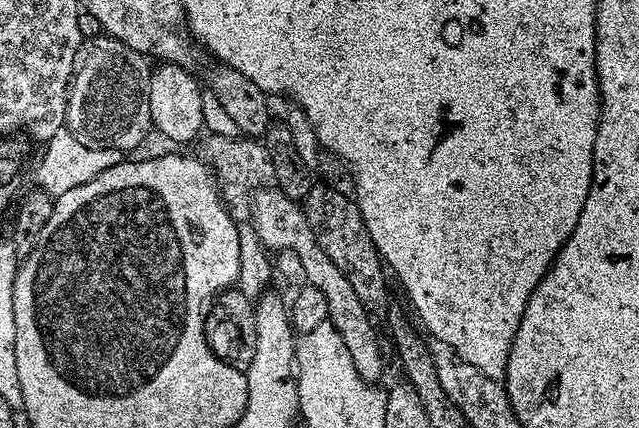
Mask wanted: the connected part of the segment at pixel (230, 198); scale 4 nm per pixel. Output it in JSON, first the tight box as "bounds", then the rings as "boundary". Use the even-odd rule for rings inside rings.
{"bounds":[199,133,274,223],"boundary":[[[228,133],[202,137],[199,142],[199,145],[201,144],[199,157],[209,167],[219,187],[221,201],[225,203],[234,222],[238,223],[250,217],[253,195],[258,189],[268,187],[274,181],[273,165],[260,141],[244,136],[229,137]]]}

